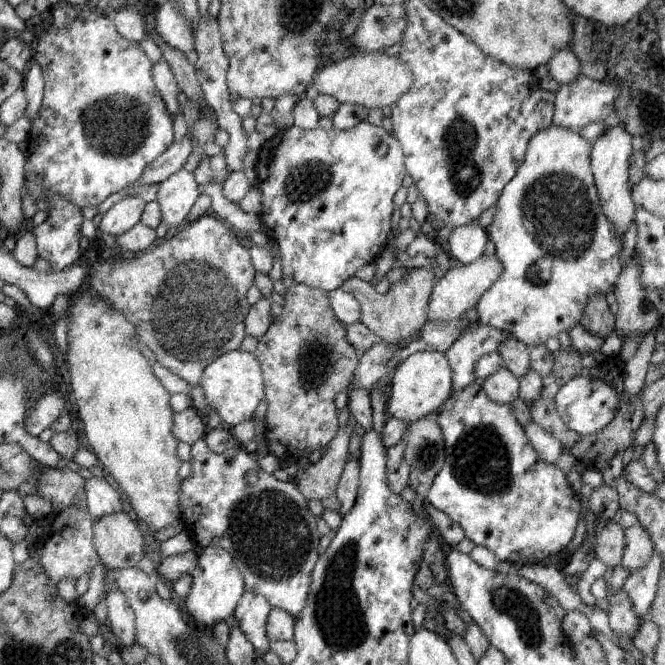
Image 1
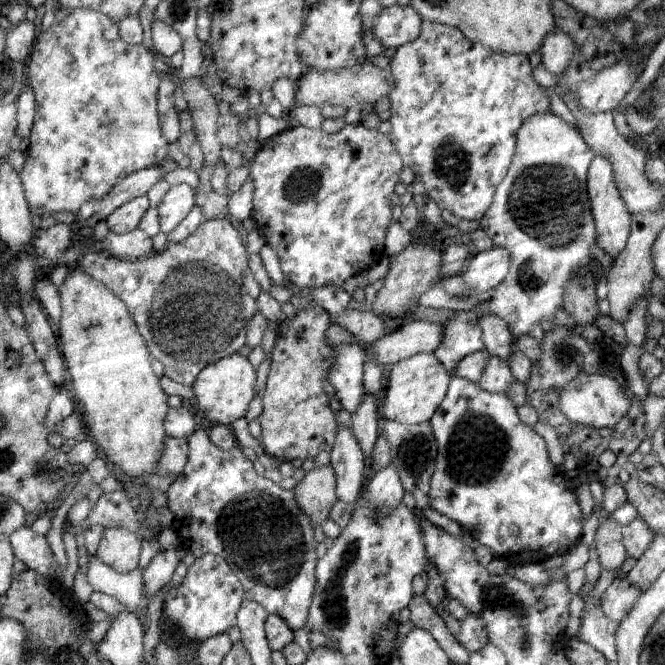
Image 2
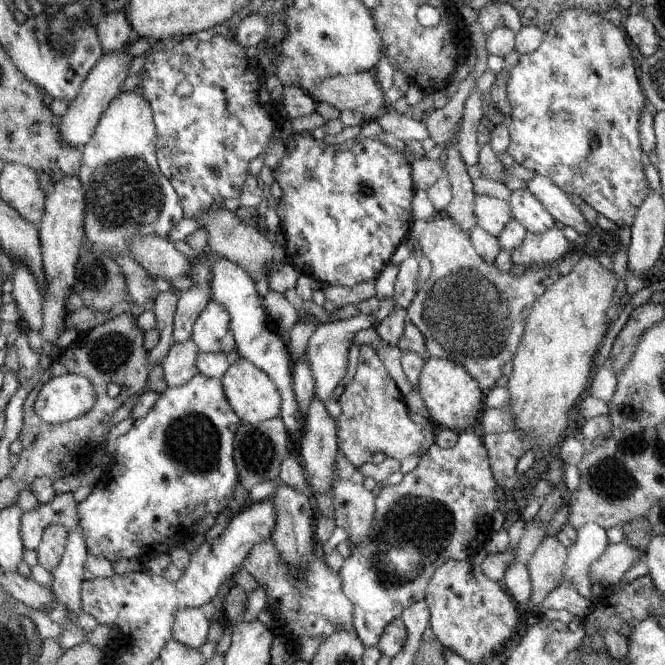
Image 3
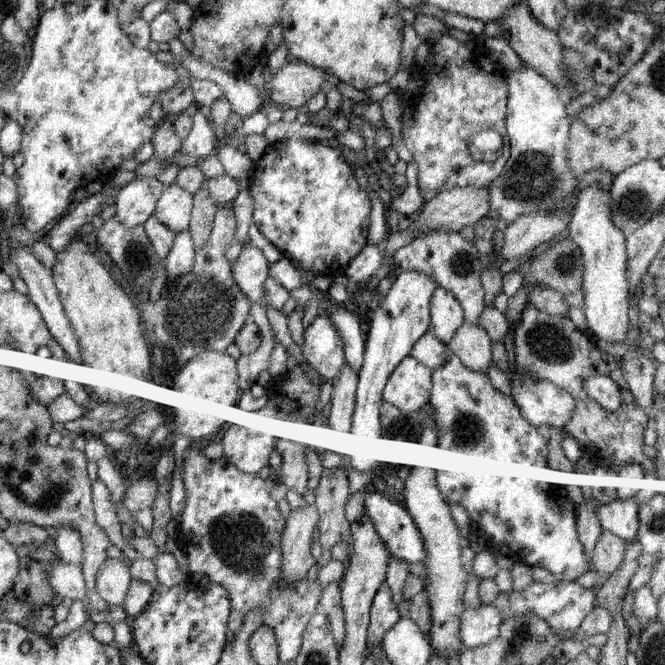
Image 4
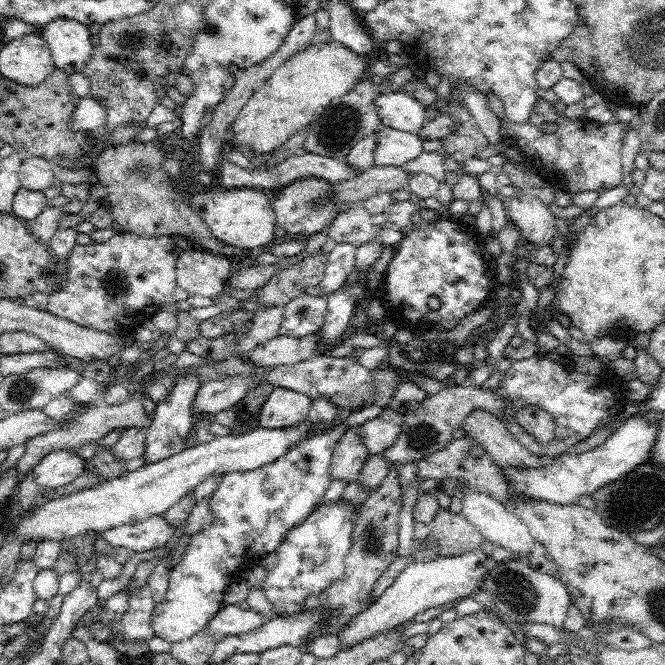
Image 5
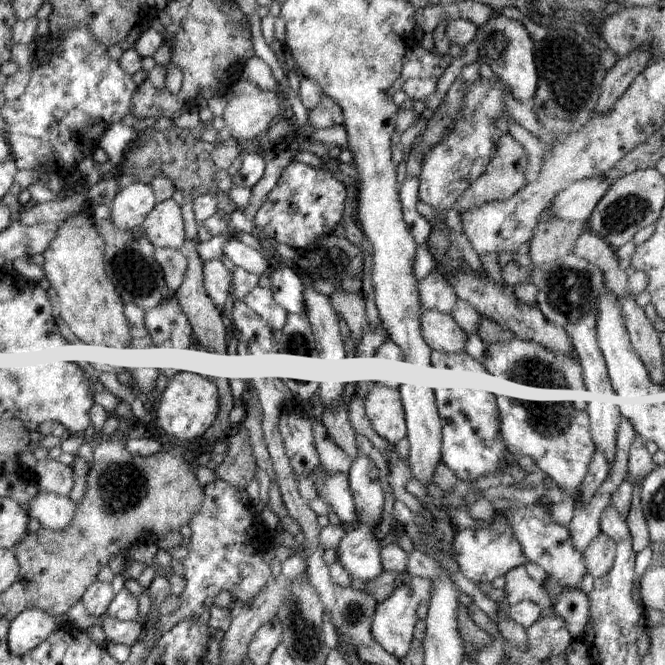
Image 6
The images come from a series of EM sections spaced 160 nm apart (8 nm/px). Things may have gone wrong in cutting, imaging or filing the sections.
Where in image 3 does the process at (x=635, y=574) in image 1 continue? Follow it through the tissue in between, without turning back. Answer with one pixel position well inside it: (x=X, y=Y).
(x=2, y=536)

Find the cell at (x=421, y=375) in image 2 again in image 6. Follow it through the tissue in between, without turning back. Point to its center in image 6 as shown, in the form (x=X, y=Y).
(x=384, y=408)

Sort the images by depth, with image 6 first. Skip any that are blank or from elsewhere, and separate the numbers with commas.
6, 5, 4, 3, 2, 1

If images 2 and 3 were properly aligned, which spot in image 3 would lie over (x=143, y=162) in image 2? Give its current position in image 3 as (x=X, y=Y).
(x=521, y=162)

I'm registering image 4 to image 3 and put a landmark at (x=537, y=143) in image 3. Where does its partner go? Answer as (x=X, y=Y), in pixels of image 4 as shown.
(x=129, y=130)

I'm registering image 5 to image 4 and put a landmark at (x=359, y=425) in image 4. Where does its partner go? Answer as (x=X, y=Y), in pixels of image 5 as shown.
(x=240, y=383)

